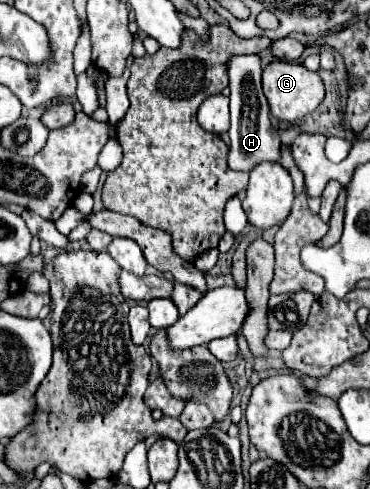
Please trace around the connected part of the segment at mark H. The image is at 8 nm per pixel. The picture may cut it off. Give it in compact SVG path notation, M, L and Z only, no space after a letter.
M259 55L233 57L229 61L229 89L231 89L231 127L229 127L229 157L227 163L235 171L251 171L263 161L279 161L281 139L269 121L269 105L261 89Z

